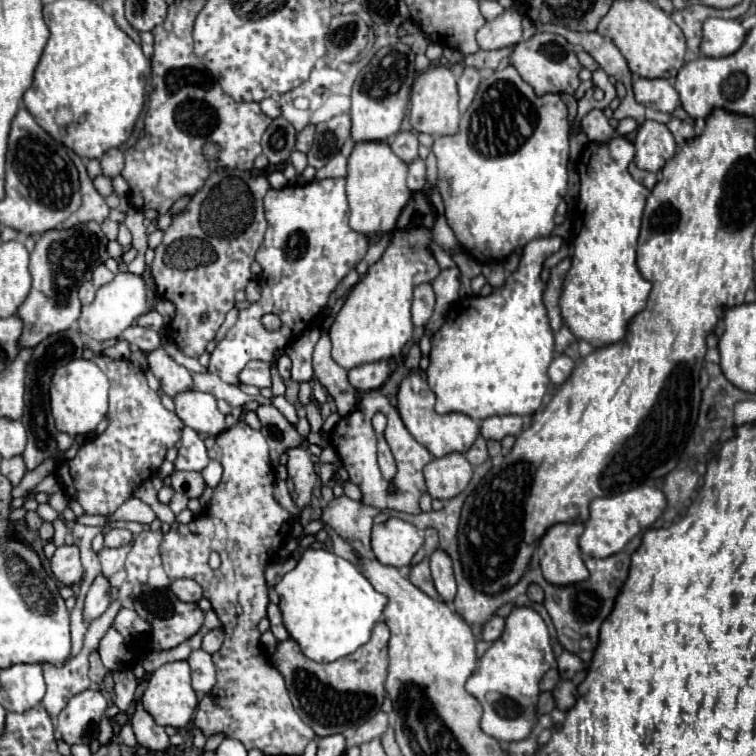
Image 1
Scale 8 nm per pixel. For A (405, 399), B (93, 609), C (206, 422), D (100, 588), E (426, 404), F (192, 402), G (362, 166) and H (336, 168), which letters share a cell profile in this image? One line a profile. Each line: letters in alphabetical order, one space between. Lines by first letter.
A E
B D
C F
G
H

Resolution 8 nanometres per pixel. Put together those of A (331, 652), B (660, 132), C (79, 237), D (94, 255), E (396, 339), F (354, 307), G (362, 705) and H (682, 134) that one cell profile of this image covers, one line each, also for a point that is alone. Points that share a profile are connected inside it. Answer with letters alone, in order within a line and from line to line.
A
B
C D
E F
G
H

